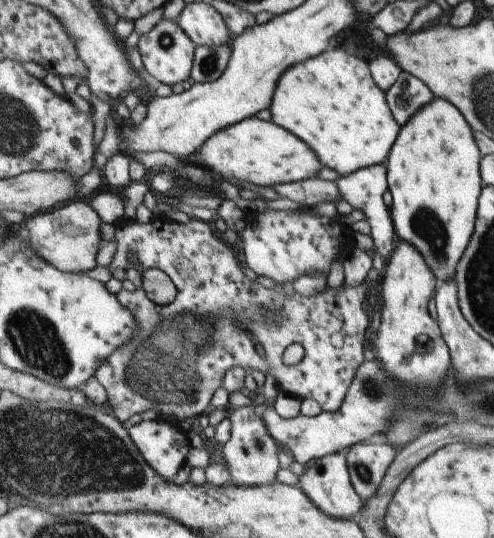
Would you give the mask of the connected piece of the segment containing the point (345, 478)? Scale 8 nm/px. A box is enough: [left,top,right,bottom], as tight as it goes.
[300,451,364,519]

